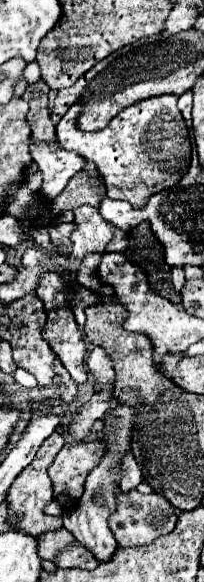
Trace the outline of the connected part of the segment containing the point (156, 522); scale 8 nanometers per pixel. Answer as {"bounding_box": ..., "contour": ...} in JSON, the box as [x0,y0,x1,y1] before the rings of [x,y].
{"bounding_box":[109,489,177,547],"contour":[[[121,489],[115,491],[115,499],[117,499],[117,507],[115,513],[109,515],[109,527],[117,539],[119,547],[141,547],[141,545],[149,545],[153,543],[157,537],[167,535],[177,521],[177,509],[163,499],[157,493],[149,493],[149,495],[141,495],[137,489],[129,491],[129,493],[121,493]]]}

